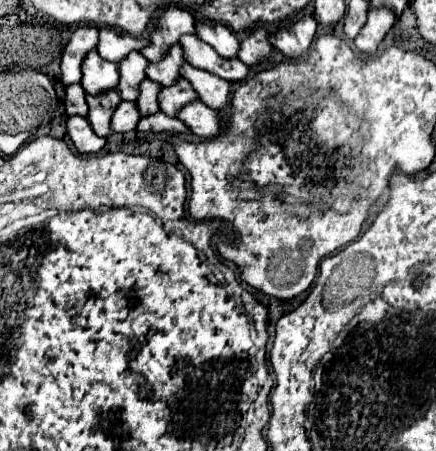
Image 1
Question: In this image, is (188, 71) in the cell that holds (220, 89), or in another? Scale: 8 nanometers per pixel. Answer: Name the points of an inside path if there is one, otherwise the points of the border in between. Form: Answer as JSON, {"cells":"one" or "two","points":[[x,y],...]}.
{"cells":"one","points":[[223,87]]}

